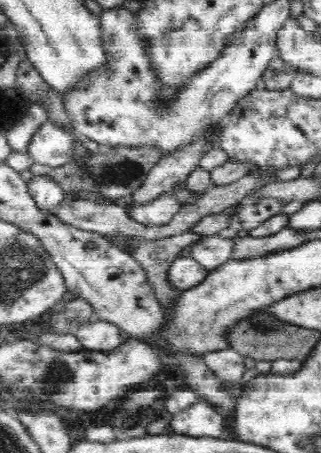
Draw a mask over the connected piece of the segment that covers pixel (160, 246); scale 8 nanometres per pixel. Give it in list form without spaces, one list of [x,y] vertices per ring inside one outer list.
[[[190,230],[178,235],[154,238],[153,240],[135,239],[125,235],[114,234],[115,242],[124,242],[129,248],[128,253],[141,264],[143,271],[147,273],[147,281],[155,291],[155,297],[161,305],[161,309],[167,311],[180,292],[168,281],[168,271],[178,257],[181,250],[201,240],[201,236]]]

